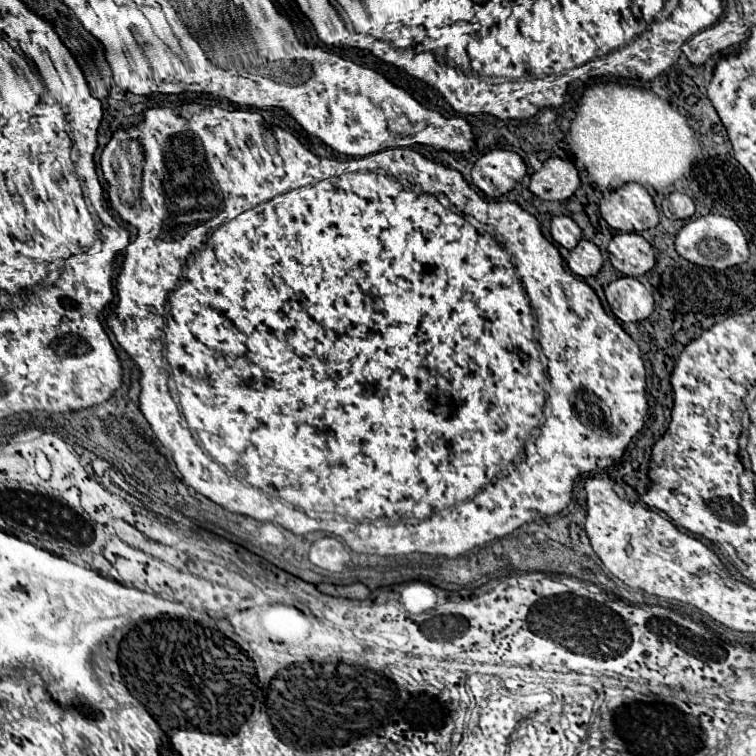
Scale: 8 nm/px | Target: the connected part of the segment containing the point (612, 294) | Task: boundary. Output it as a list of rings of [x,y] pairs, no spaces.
[[[621,277],[609,283],[605,297],[613,315],[623,323],[643,321],[653,313],[651,293],[633,277]]]

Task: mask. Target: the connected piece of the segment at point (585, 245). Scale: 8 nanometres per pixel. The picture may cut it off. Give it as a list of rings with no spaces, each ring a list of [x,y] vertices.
[[[583,239],[583,241],[579,241],[577,247],[569,253],[567,265],[569,265],[569,269],[571,269],[575,275],[587,279],[587,277],[593,277],[593,275],[599,273],[601,265],[603,265],[603,255],[601,255],[601,251],[599,251],[599,247],[597,247],[595,243]]]

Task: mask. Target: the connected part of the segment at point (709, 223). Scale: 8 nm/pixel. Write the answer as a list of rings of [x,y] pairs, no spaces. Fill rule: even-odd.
[[[705,215],[687,221],[675,237],[675,249],[689,263],[721,271],[733,265],[741,265],[749,259],[749,247],[743,231],[737,227],[733,219],[727,219],[723,215]]]

